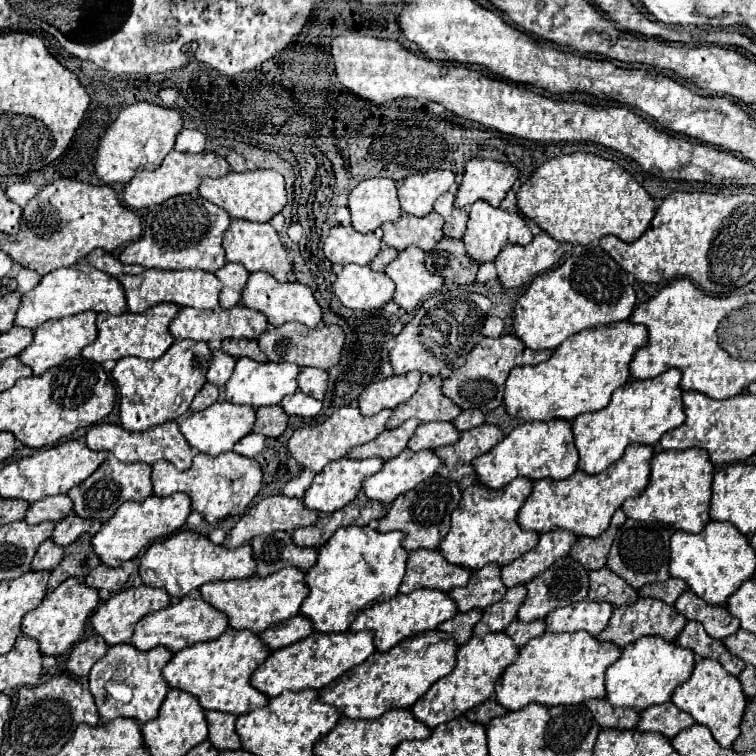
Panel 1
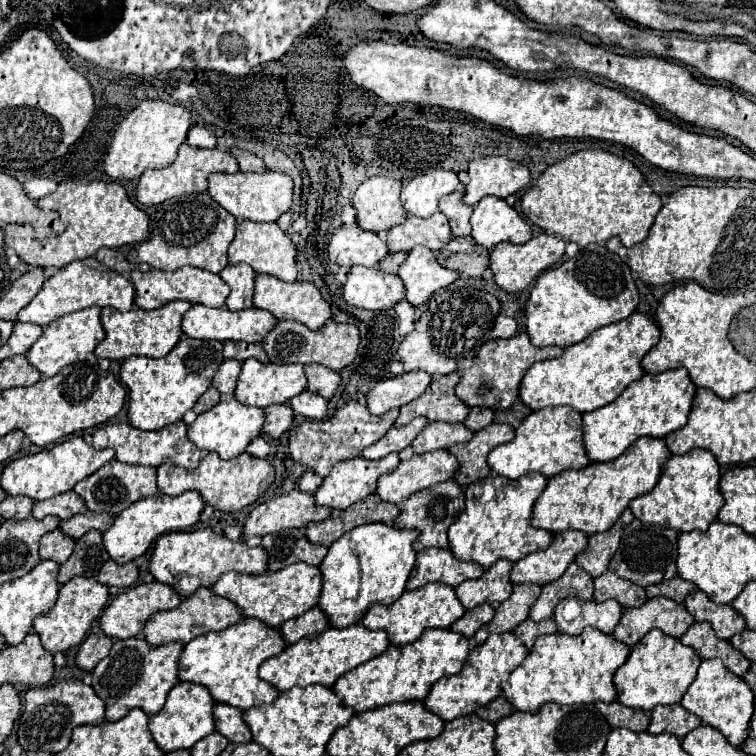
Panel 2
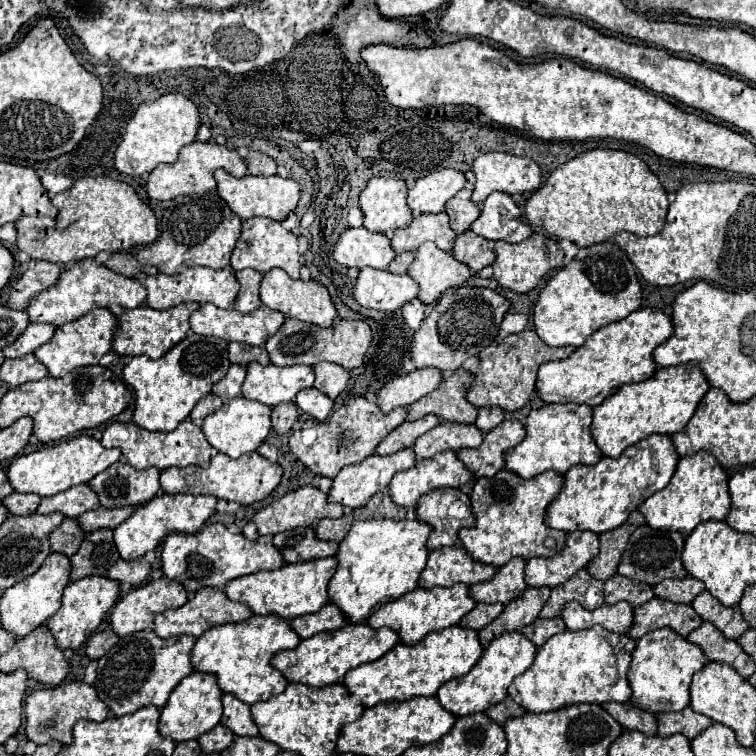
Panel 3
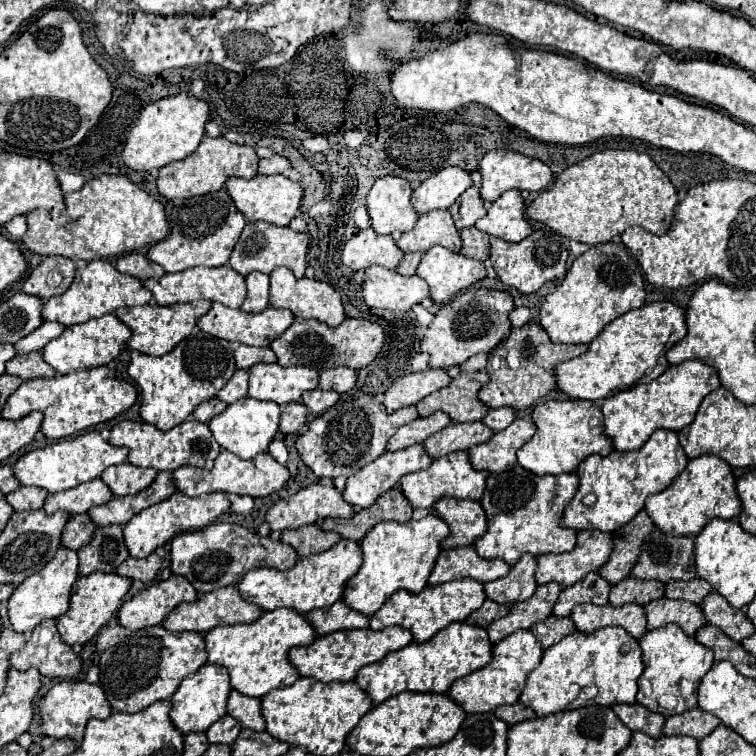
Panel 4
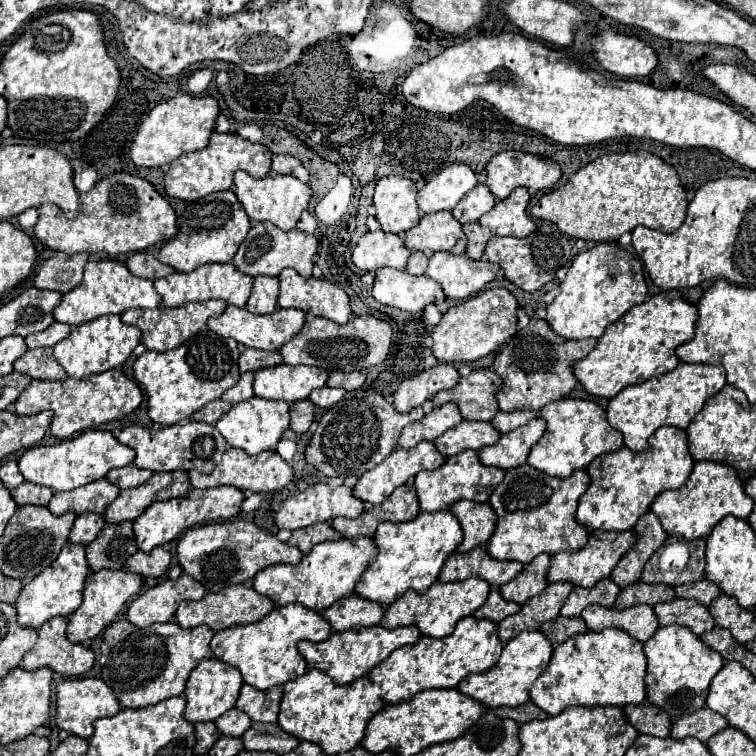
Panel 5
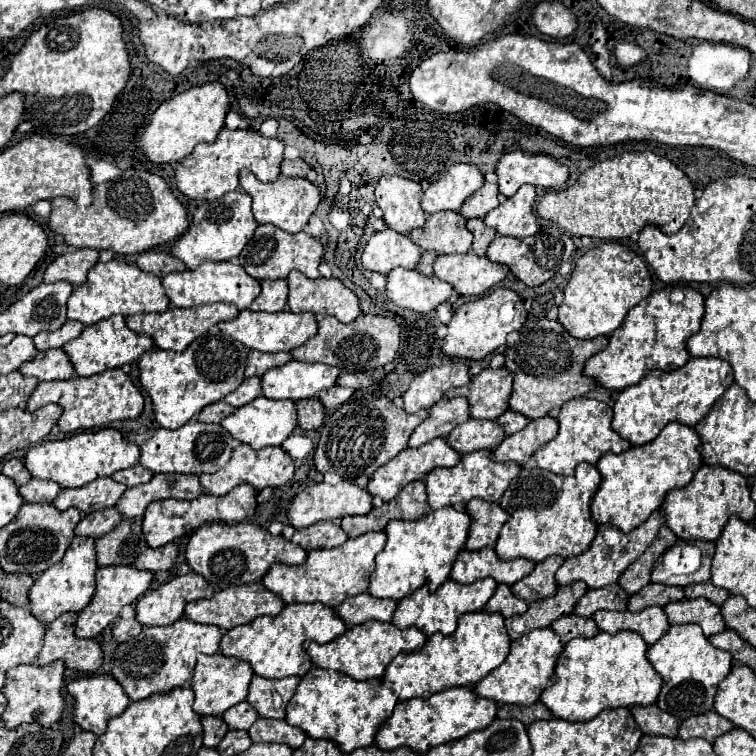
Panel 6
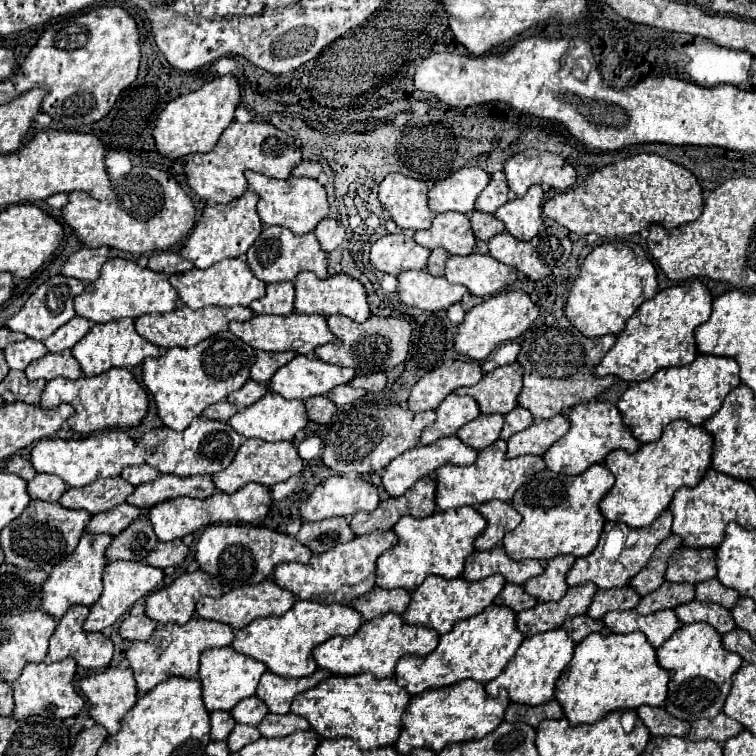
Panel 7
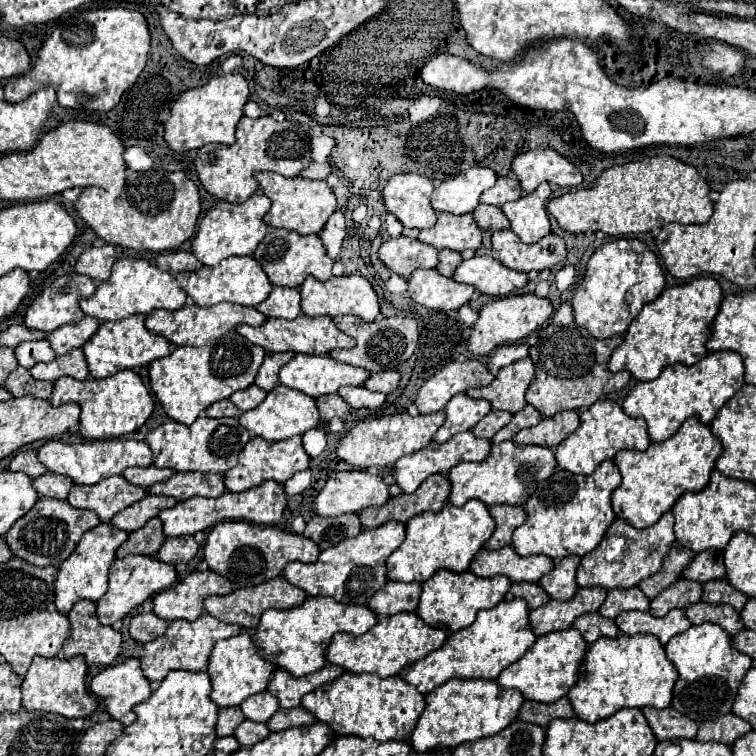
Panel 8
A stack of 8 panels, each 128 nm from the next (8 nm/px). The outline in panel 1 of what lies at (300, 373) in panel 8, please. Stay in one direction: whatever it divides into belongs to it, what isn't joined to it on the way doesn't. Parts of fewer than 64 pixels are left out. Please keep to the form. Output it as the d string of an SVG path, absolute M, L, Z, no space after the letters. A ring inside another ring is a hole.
M238 358L234 374L226 384L226 400L234 402L234 404L248 404L252 408L280 404L280 400L284 396L296 394L298 372L300 372L300 366L290 364L290 362L280 362L280 364L278 362L264 362L264 364L260 364L252 358Z

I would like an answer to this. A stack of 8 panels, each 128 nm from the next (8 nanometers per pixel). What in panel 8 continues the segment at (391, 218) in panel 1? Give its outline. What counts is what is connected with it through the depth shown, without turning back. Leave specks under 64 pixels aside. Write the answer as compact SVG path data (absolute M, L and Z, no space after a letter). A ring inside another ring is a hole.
M396 174L384 190L384 204L404 228L432 228L436 224L436 212L430 206L434 182L420 174Z

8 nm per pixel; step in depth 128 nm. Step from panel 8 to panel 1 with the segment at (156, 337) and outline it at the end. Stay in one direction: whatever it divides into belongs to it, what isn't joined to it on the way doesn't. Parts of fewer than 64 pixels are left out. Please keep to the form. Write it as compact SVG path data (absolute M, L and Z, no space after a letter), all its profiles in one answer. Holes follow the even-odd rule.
M80 312L76 316L62 316L56 320L48 320L44 322L40 328L34 330L34 342L20 354L20 360L30 366L34 370L34 374L42 374L44 370L62 364L64 360L78 356L82 352L82 348L86 348L88 344L92 344L98 336L96 330L96 314L94 312Z

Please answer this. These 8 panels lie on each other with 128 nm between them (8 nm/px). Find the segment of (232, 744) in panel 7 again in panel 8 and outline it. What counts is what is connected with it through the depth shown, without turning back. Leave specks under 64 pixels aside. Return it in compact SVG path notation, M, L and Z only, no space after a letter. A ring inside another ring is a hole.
M244 720L244 722L236 728L236 732L234 732L236 740L238 740L244 748L250 748L250 746L258 744L258 742L264 740L268 734L270 734L270 728L268 728L266 724L250 722L250 720Z

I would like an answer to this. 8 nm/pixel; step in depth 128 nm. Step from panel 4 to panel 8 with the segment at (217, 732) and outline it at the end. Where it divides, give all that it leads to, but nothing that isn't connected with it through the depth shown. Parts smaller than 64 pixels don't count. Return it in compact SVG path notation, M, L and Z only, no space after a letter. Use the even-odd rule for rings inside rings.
M264 690L264 692L254 694L254 696L250 696L248 700L244 700L244 702L240 704L240 708L242 708L242 712L244 712L244 716L246 716L248 720L268 722L270 716L280 708L280 704L278 704L276 696L272 696L272 694L268 694L268 692Z

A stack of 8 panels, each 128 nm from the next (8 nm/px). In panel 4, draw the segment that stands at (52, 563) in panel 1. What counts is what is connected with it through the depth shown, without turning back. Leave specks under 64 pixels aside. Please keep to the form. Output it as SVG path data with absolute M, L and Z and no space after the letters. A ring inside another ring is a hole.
M88 514L70 516L70 520L68 520L68 524L64 526L64 532L62 532L62 544L66 548L78 550L92 540L94 530L96 530L96 524L92 522L92 518Z

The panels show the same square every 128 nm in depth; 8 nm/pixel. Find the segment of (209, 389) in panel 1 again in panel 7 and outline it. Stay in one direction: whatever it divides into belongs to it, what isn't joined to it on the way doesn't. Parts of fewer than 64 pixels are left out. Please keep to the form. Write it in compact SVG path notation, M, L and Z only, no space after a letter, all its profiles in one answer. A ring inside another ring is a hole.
M226 400L224 402L216 402L212 406L208 406L202 416L204 418L210 418L210 420L230 420L234 414L236 414L236 406L234 404L228 404Z

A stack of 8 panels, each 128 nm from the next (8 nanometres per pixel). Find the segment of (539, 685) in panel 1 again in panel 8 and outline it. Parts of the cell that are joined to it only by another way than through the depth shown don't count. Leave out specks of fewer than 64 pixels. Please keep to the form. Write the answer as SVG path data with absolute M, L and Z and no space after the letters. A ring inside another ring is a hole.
M618 636L618 638L602 638L596 640L594 644L590 644L588 652L586 652L586 662L584 662L584 670L576 682L576 686L568 692L568 698L574 706L576 718L586 720L586 722L598 722L604 720L608 716L612 716L614 712L622 710L622 708L644 708L644 706L652 706L652 708L664 709L670 706L672 702L672 690L674 684L678 680L678 672L674 668L674 664L666 658L664 646L660 646L660 642L656 640L656 636Z

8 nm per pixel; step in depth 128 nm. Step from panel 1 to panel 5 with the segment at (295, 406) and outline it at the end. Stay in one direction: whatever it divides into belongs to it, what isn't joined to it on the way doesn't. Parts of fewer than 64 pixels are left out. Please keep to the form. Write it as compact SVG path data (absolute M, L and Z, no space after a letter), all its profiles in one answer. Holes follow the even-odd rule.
M324 386L320 390L314 390L310 394L310 400L318 406L318 408L332 408L336 402L342 400L342 396L346 394L344 388L330 388L330 386Z

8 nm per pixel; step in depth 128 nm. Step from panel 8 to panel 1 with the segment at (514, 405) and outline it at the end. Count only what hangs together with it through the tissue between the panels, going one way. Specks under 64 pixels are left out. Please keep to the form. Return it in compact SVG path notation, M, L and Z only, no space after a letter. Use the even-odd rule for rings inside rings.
M432 376L430 380L420 384L420 390L408 402L400 404L392 412L386 426L396 428L396 426L404 424L404 420L408 420L408 418L418 418L420 422L432 422L432 420L452 422L452 420L456 420L456 416L462 410L456 408L456 404L452 404L452 400L448 400L442 394L442 382L444 382L442 376Z

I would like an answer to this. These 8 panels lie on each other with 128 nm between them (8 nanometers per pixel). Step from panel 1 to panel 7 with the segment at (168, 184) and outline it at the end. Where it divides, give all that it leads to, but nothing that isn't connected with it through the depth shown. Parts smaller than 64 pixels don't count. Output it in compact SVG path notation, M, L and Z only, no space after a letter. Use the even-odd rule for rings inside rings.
M232 122L224 134L220 136L218 146L212 152L206 154L190 154L188 162L186 162L186 178L190 188L204 200L212 200L212 202L230 202L238 196L242 196L246 192L246 178L244 172L246 170L254 170L258 174L264 176L272 176L272 178L288 178L292 168L298 166L302 162L302 150L300 146L294 144L292 136L280 128L276 128L270 122L248 122L248 124L240 124L240 122Z

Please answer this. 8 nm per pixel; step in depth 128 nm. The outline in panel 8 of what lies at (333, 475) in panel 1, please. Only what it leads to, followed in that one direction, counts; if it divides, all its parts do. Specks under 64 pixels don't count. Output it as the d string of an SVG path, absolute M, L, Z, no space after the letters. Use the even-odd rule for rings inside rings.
M462 432L454 438L450 438L448 442L444 444L436 444L436 442L430 442L426 448L422 448L420 452L416 454L410 454L410 456L404 456L396 462L394 466L394 476L396 476L396 482L402 486L402 490L406 494L412 494L428 476L432 474L448 474L450 468L454 468L458 462L482 462L488 452L492 448L492 442L490 440L484 440L484 438L478 438L474 436L472 432Z

